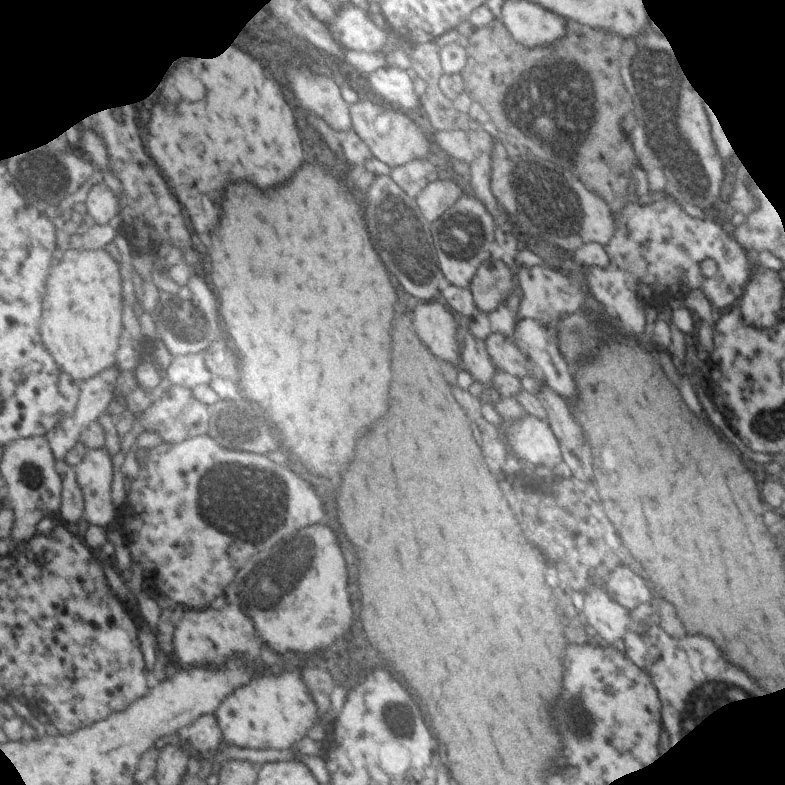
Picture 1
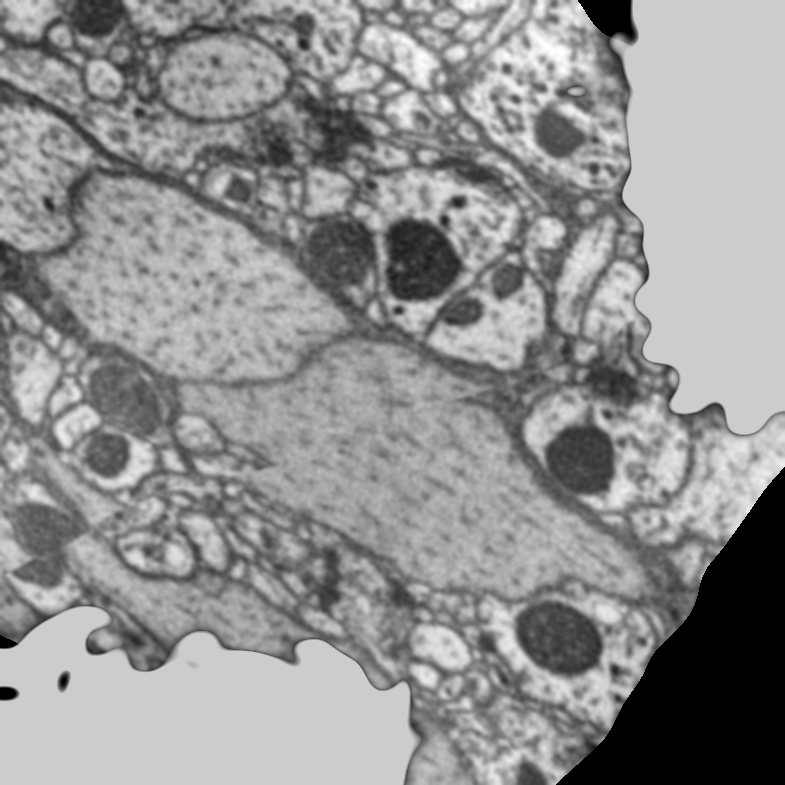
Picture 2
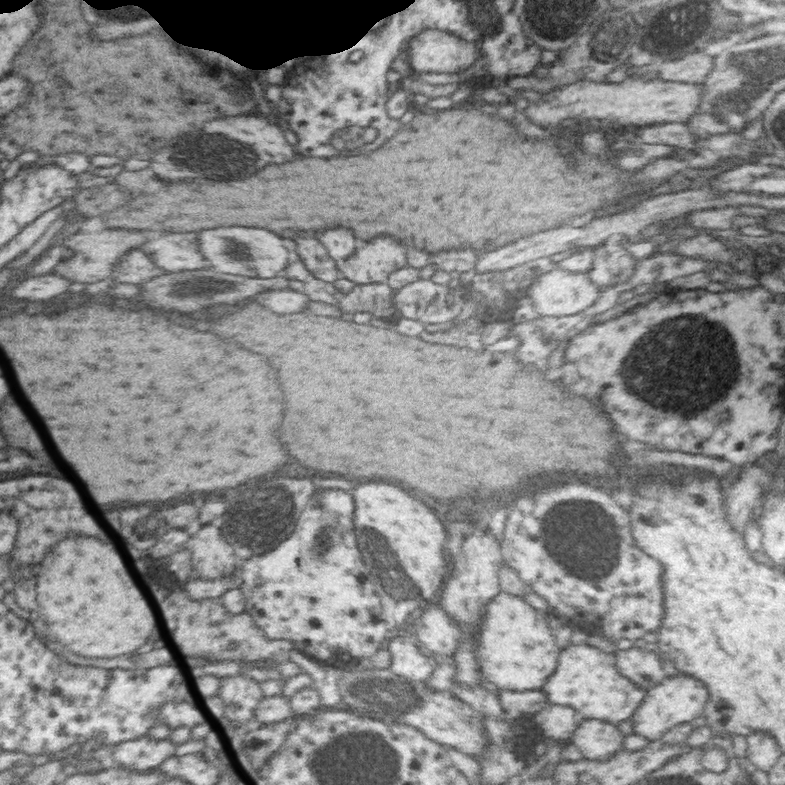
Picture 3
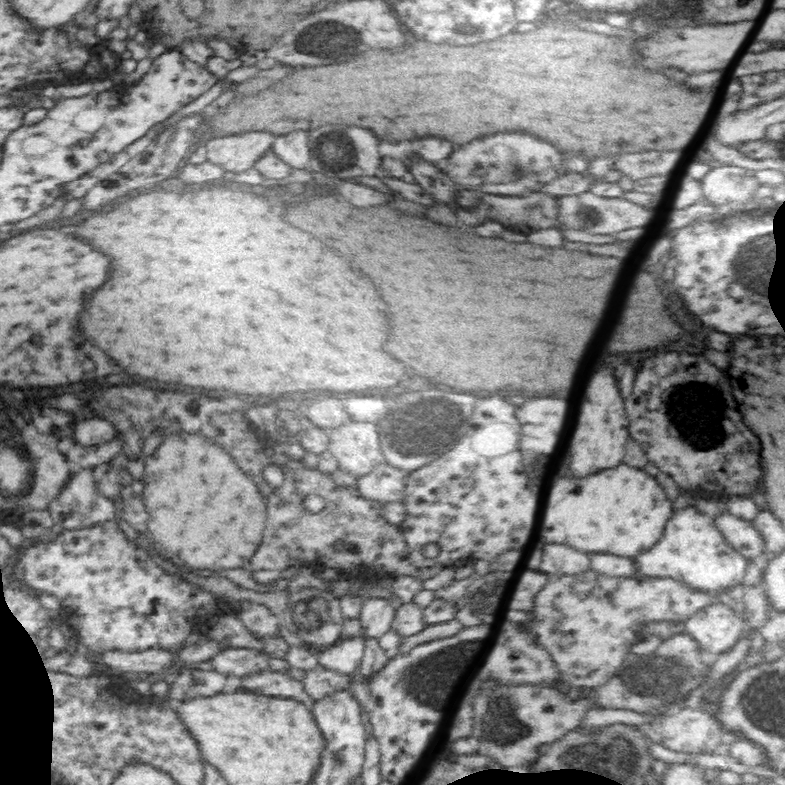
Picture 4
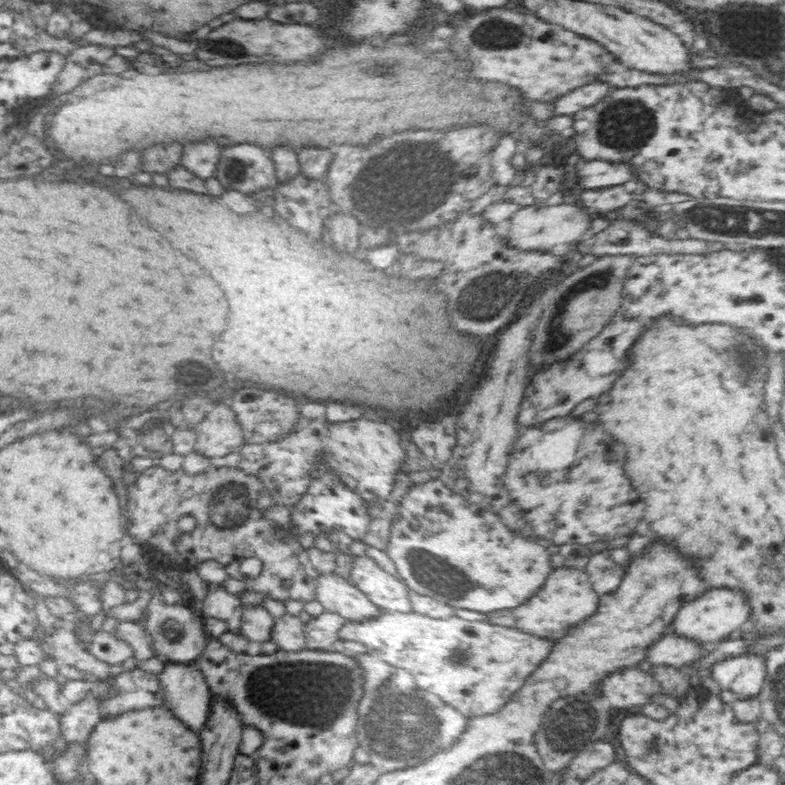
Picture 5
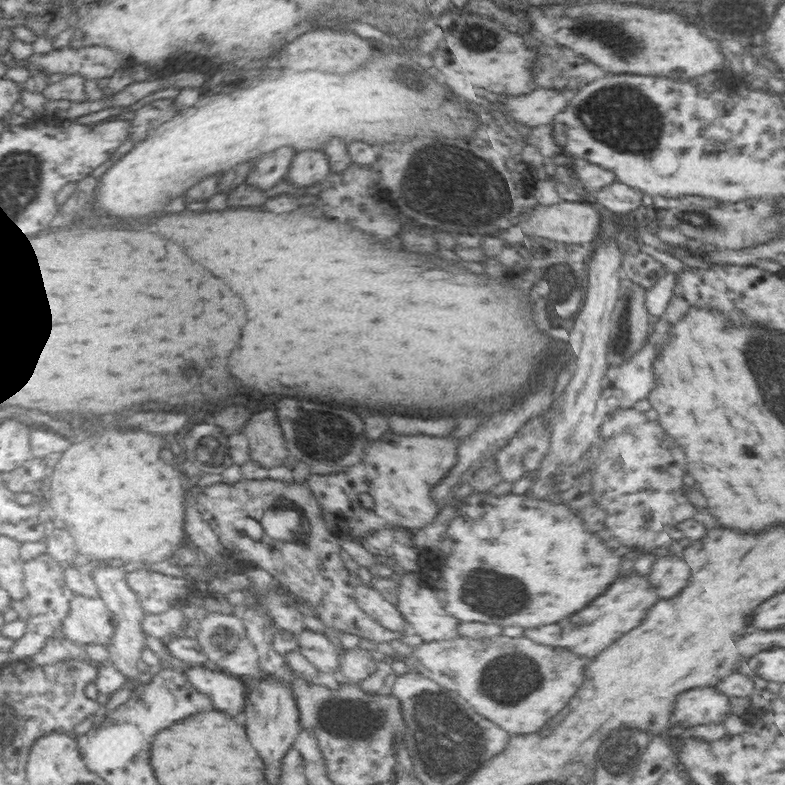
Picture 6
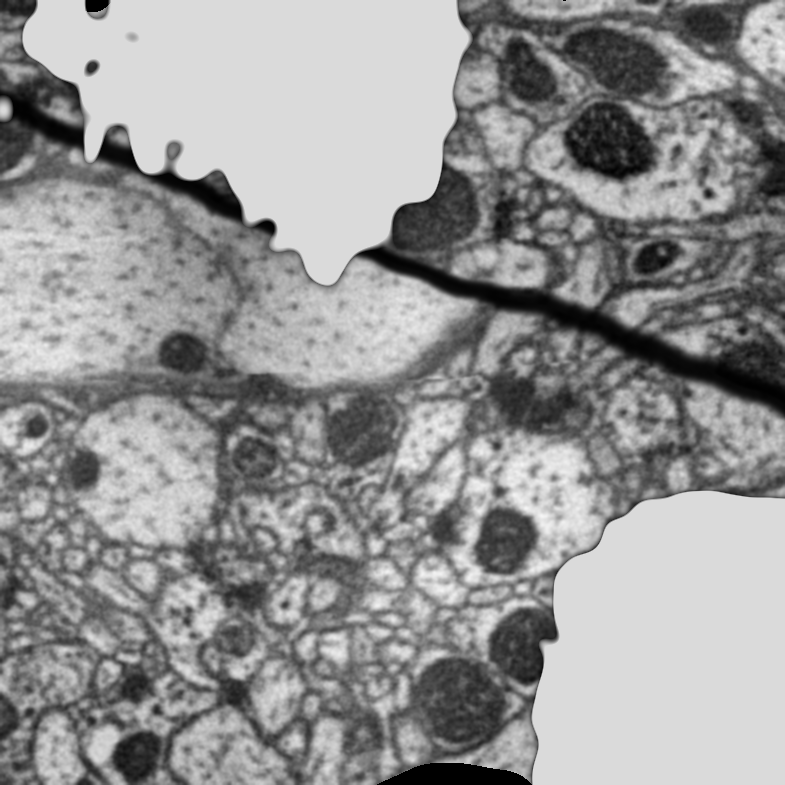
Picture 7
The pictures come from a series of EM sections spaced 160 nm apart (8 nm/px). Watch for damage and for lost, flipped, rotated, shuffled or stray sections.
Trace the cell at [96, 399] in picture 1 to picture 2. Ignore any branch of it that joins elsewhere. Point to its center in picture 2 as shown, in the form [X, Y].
[365, 74]

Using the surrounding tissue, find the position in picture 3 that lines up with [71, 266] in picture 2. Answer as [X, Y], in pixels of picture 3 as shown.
[36, 366]

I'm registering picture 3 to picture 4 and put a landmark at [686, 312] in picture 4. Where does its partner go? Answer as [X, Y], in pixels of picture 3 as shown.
[571, 421]

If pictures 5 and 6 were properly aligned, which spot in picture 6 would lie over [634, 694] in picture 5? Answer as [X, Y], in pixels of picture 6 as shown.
[686, 712]

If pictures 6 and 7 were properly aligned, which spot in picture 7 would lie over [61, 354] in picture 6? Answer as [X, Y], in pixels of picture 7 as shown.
[41, 327]

